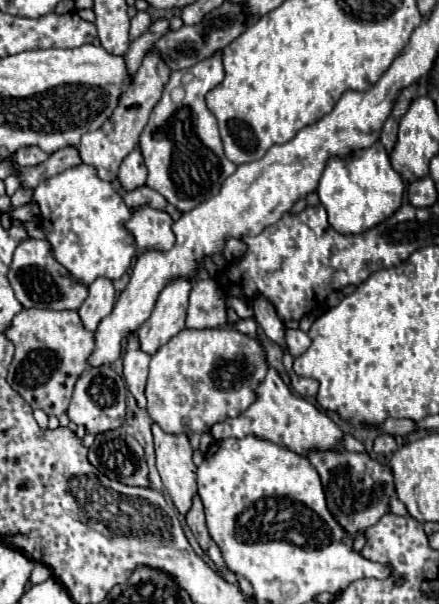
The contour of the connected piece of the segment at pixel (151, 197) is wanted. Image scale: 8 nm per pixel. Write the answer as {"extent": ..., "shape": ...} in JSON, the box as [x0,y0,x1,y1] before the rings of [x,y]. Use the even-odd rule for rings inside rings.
{"extent":[111,179,167,209],"shape":[[[113,179],[111,183],[113,183],[113,187],[117,189],[117,193],[121,195],[121,199],[127,203],[129,209],[139,207],[139,205],[149,205],[149,207],[153,207],[153,209],[165,209],[165,205],[167,205],[167,201],[165,201],[157,191],[149,189],[147,185],[137,187],[137,189],[131,189],[131,191],[125,191],[123,185],[119,183],[119,179]]]}

